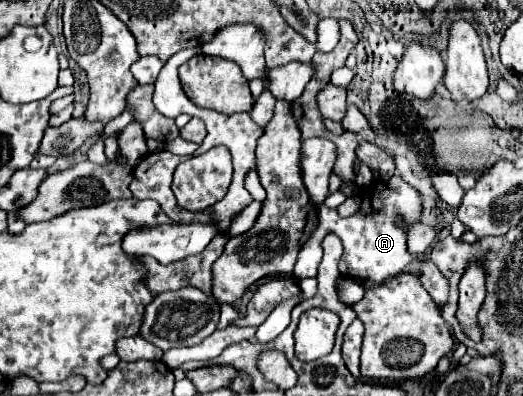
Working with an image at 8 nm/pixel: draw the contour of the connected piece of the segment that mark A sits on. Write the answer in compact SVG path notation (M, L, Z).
M389 178L385 182L375 182L373 186L365 188L361 194L361 210L355 212L353 216L341 218L335 210L329 210L325 204L319 206L319 224L315 232L309 236L309 240L303 244L297 261L293 276L297 280L303 278L313 278L317 276L317 266L320 264L320 244L321 240L333 232L335 236L342 238L344 248L339 270L343 276L355 278L355 280L367 280L373 284L383 284L389 278L395 278L405 272L405 266L411 262L419 262L421 266L421 284L429 292L429 296L435 300L437 308L443 310L443 304L447 302L449 296L449 284L447 278L431 264L431 258L425 254L411 254L407 248L407 230L403 226L397 226L397 218L401 216L405 226L413 226L421 222L423 214L423 204L421 204L421 194L417 188L409 186L407 182L401 182L399 178Z

